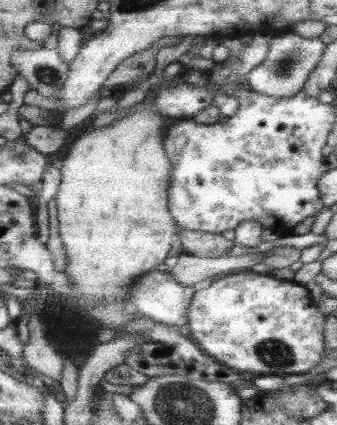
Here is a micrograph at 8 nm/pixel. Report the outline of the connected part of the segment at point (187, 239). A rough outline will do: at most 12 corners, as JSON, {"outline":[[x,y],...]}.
{"outline":[[198,230],[177,234],[182,252],[198,257],[226,255],[232,242]]}

